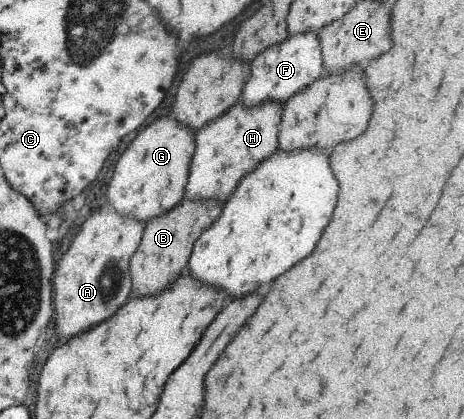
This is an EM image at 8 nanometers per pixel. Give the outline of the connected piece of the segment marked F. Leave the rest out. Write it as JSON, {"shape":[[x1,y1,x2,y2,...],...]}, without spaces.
{"shape":[[313,31,287,35,281,43,269,45,265,51,261,51,250,62,248,80,242,87,239,99,245,107,255,107,265,101,277,101,283,103,309,83,313,83,317,77,325,73,321,61,321,45,319,37]]}

